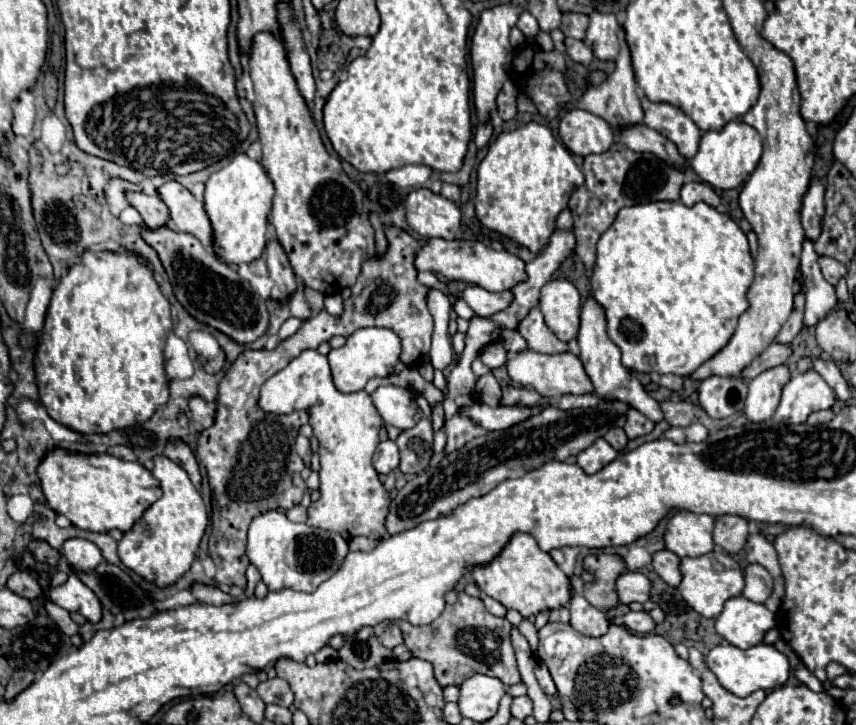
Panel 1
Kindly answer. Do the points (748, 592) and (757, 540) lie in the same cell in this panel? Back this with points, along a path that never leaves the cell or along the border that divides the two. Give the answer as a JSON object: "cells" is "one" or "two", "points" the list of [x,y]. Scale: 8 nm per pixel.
{"cells":"two","points":[[747,563],[761,564],[761,566],[765,567],[766,571],[769,572],[769,574],[773,577],[773,598]]}

